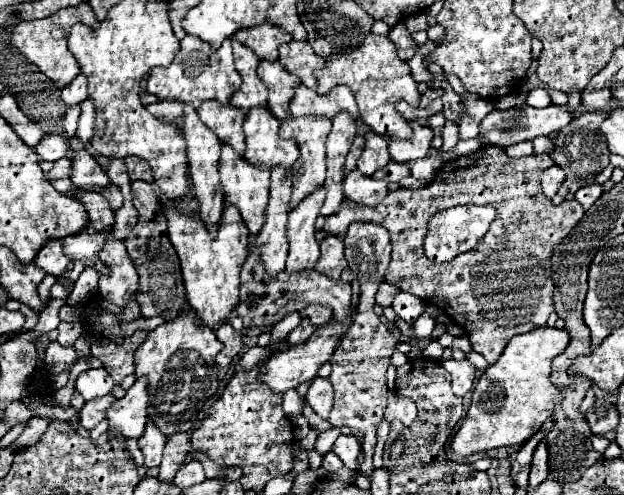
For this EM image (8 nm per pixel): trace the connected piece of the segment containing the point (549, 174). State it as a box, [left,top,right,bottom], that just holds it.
[541,165,565,199]

